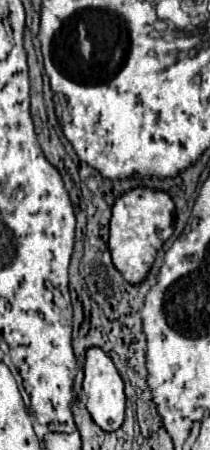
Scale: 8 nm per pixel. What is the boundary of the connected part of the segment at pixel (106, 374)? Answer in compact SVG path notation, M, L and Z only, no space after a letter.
M90 347L86 351L84 361L84 393L86 393L86 407L92 415L92 419L104 429L104 431L116 431L124 421L124 381L112 363L110 355L102 351L100 347Z

